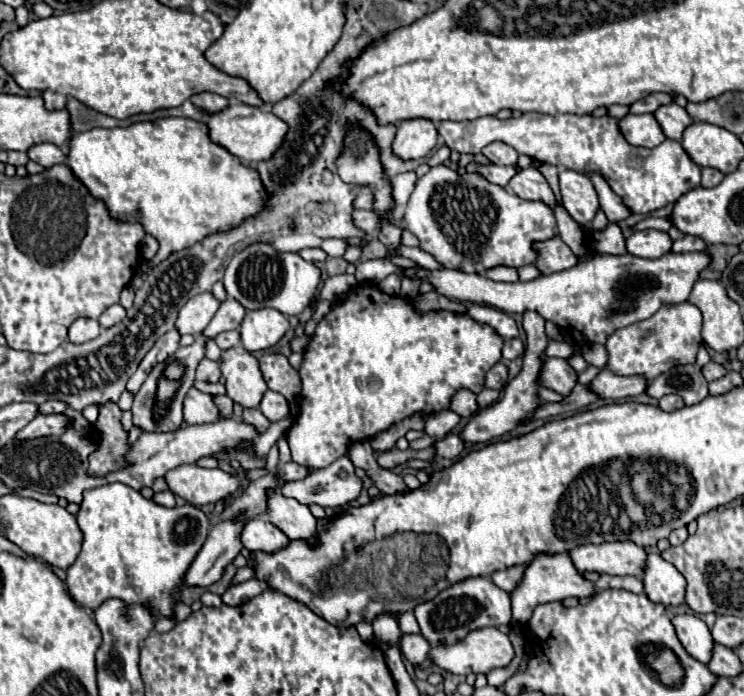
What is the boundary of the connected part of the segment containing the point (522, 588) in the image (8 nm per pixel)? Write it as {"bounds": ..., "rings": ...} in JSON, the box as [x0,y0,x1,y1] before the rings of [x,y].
{"bounds":[510,553,594,623],"rings":[[[540,553],[536,555],[524,569],[524,577],[520,581],[520,585],[516,585],[516,589],[510,593],[512,599],[512,615],[514,621],[518,623],[526,623],[534,611],[536,605],[540,603],[548,603],[548,601],[562,601],[566,597],[588,597],[592,595],[594,585],[590,581],[586,581],[574,567],[574,563],[570,561],[570,557],[566,553]]]}

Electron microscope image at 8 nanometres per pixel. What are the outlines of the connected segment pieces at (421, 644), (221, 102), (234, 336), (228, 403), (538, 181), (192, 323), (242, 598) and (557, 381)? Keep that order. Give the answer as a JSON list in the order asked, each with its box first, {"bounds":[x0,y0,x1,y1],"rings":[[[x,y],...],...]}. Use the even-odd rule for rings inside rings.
[{"bounds":[400,633,430,665],"rings":[[[420,633],[418,635],[402,635],[400,651],[412,665],[416,665],[416,663],[422,663],[428,657],[430,643]]]},{"bounds":[190,93,228,113],"rings":[[[196,93],[190,97],[190,101],[202,109],[202,111],[208,111],[208,113],[216,113],[216,111],[222,111],[226,105],[228,105],[228,99],[226,97],[220,97],[218,93]]]},{"bounds":[214,329,240,349],"rings":[[[236,329],[234,331],[224,331],[224,333],[216,335],[214,341],[216,341],[216,345],[220,349],[230,349],[230,347],[234,347],[234,345],[240,343],[240,331],[236,331]]]},{"bounds":[212,395,234,417],"rings":[[[212,395],[212,401],[216,401],[220,417],[232,417],[232,413],[234,413],[232,407],[234,405],[232,405],[232,399],[228,395]]]},{"bounds":[508,167,556,207],"rings":[[[536,167],[520,169],[520,173],[516,173],[516,177],[512,177],[512,181],[508,183],[508,189],[514,191],[522,199],[544,201],[550,207],[556,205],[556,197],[552,193],[548,181],[544,179],[544,175]]]},{"bounds":[176,293,220,335],"rings":[[[200,293],[192,299],[188,299],[176,319],[176,329],[180,335],[198,335],[206,329],[206,325],[210,323],[210,319],[214,317],[214,313],[218,311],[220,303],[214,299],[212,293]]]},{"bounds":[222,579,268,607],"rings":[[[250,579],[250,581],[244,581],[244,583],[240,583],[240,585],[232,585],[232,587],[222,595],[222,601],[224,601],[226,605],[236,607],[236,605],[242,605],[242,603],[246,603],[248,599],[260,595],[260,593],[266,591],[266,589],[268,589],[268,583],[266,583],[266,581]]]},{"bounds":[540,357,576,395],"rings":[[[544,357],[544,365],[540,369],[540,385],[560,395],[568,395],[576,385],[576,371],[568,365],[566,359]]]}]

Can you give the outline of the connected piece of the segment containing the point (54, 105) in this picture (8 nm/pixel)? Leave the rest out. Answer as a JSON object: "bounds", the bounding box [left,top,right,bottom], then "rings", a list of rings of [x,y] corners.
{"bounds":[42,91,68,109],"rings":[[[44,91],[42,93],[42,99],[44,99],[44,105],[46,109],[62,109],[68,101],[66,95],[60,95],[60,93],[52,93],[52,91]]]}

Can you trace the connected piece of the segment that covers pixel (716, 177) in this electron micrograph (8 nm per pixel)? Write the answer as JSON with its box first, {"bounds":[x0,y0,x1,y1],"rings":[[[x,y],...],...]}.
{"bounds":[702,167,724,187],"rings":[[[712,167],[702,169],[702,187],[716,187],[722,179],[724,179],[724,173],[720,173],[718,169],[712,169]]]}

